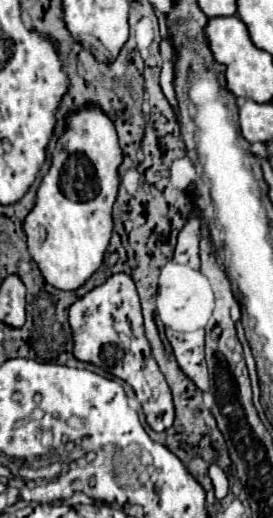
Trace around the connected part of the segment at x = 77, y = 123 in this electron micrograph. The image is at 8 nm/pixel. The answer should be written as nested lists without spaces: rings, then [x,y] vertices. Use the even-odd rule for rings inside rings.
[[[85,107],[77,115],[69,115],[69,127],[57,141],[53,151],[53,165],[43,177],[37,191],[37,203],[25,219],[25,233],[29,253],[39,265],[45,281],[61,291],[77,291],[87,279],[103,265],[105,251],[113,233],[113,205],[121,185],[119,167],[123,163],[123,151],[117,141],[115,125],[97,107]]]

